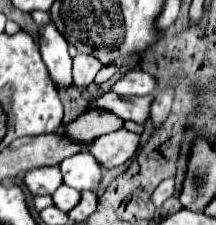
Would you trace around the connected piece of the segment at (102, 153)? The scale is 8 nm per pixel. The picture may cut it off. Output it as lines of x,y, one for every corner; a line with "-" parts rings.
122,128
118,132
104,134
96,138
90,146
90,152
102,162
104,168
116,168
126,164
138,150
140,146
140,136

